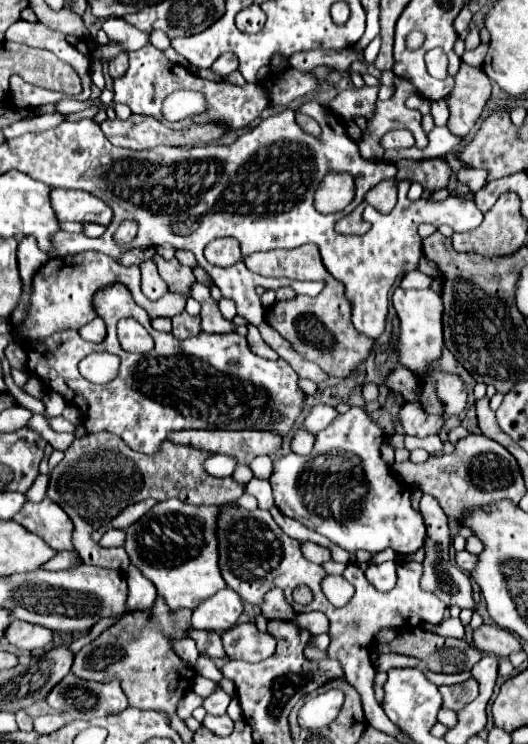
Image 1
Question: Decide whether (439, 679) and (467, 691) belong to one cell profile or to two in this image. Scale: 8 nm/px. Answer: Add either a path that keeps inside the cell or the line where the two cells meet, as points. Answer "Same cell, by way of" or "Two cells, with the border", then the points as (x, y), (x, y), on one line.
Two cells, with the border (439, 687), (443, 685), (461, 684), (462, 682), (468, 681), (471, 677)

